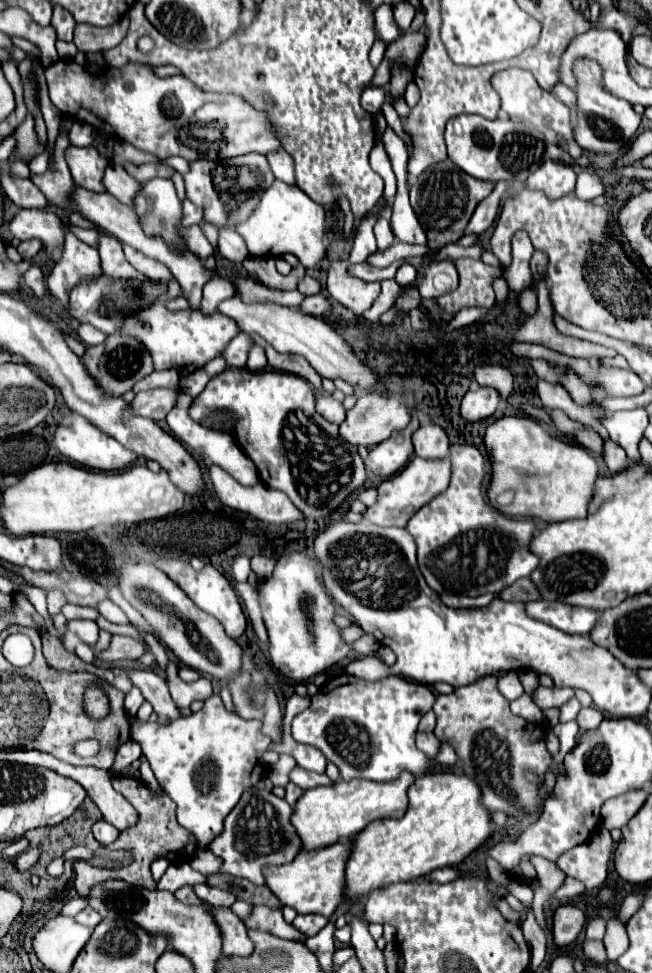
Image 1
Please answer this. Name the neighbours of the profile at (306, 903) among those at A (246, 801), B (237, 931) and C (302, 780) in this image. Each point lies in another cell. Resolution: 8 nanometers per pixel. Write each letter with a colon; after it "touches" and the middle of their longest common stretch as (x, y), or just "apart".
A: touches (278, 865)
B: apart
C: apart

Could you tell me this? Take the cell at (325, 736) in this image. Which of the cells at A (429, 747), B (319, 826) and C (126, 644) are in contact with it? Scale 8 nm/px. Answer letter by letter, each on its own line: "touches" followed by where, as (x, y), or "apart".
A: touches (419, 749)
B: touches (380, 781)
C: apart

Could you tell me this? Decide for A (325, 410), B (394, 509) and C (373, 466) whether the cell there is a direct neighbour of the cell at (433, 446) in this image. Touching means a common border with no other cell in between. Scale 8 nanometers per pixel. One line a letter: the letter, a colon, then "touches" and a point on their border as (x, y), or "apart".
A: apart
B: touches (429, 458)
C: touches (411, 439)

